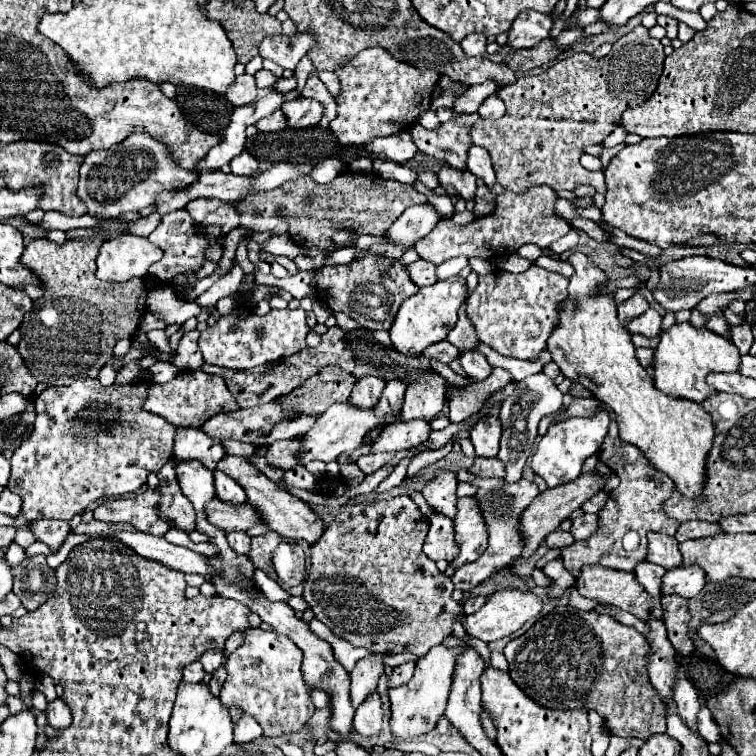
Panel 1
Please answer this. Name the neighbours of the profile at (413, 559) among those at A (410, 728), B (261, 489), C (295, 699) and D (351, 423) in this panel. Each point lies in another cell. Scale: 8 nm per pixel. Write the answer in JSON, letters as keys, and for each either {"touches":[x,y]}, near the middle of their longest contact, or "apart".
{"A":{"touches":[429,649]},"B":{"touches":[319,537]},"C":"apart","D":"apart"}

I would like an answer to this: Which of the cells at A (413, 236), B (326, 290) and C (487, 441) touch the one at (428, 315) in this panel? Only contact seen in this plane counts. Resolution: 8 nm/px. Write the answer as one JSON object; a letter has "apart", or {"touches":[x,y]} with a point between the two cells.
{"A":"apart","B":{"touches":[400,306]},"C":"apart"}

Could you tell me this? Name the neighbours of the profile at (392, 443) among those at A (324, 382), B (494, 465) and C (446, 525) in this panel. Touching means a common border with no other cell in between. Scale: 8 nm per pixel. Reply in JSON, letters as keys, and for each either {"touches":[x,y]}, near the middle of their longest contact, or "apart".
{"A":"apart","B":"apart","C":"apart"}

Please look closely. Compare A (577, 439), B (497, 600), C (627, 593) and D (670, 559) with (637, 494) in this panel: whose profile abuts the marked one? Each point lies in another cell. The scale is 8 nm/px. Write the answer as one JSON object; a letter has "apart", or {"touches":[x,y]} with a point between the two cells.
{"A":{"touches":[591,417]},"B":"apart","C":{"touches":[604,567]},"D":{"touches":[647,539]}}

